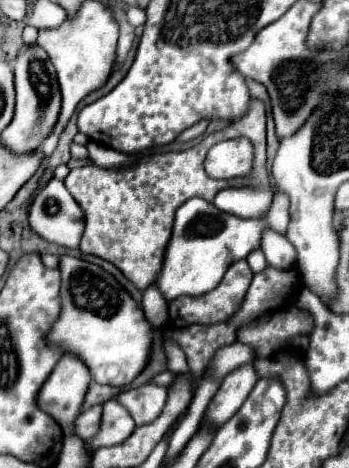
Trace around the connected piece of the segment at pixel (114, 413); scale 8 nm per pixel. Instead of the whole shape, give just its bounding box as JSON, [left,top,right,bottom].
[91,399,135,450]

